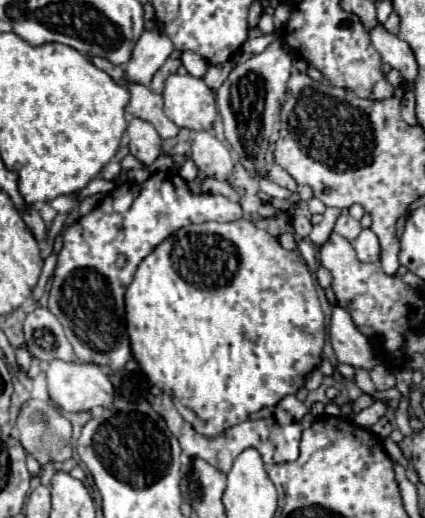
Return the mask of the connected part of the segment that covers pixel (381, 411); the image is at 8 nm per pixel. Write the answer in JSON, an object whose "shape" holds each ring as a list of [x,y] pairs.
{"shape":[[[376,400],[370,408],[358,412],[356,418],[354,418],[354,422],[356,422],[358,426],[362,426],[362,428],[368,428],[368,426],[376,424],[376,422],[386,414],[386,410],[388,410],[388,404],[382,402],[382,400]]]}

